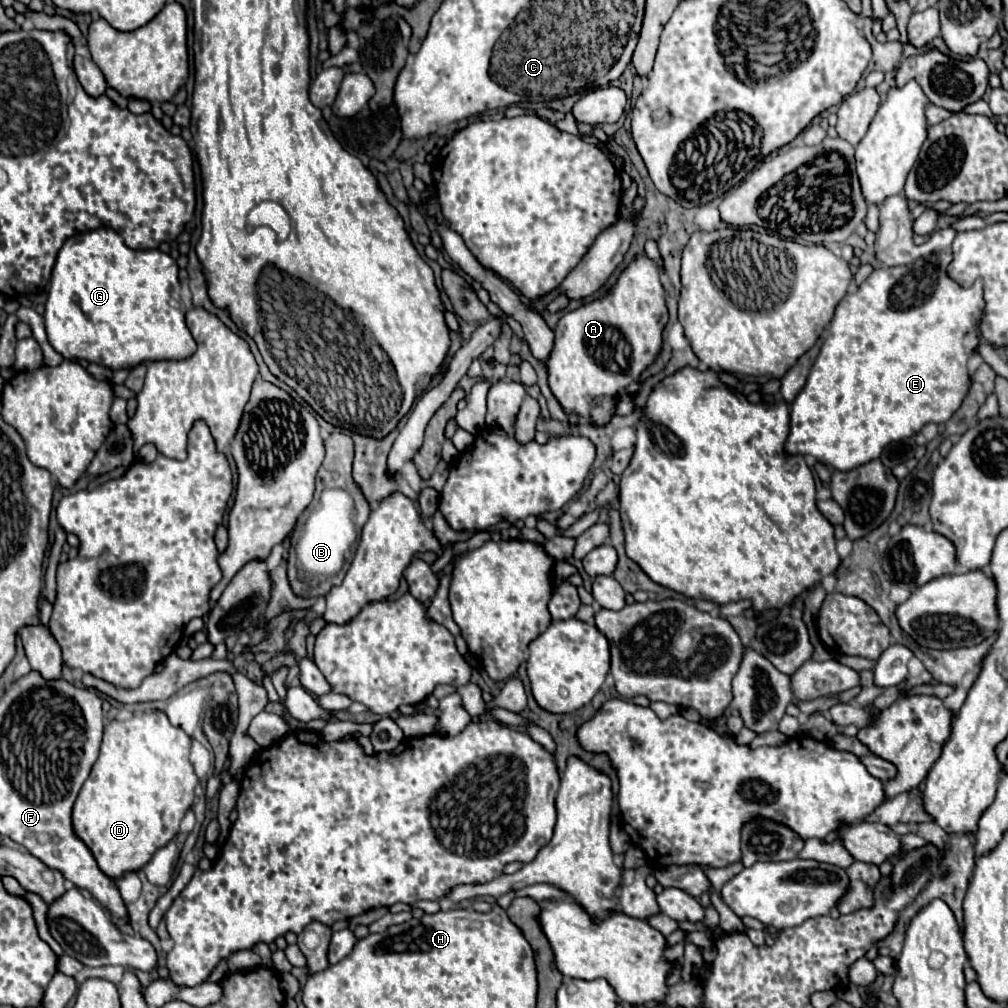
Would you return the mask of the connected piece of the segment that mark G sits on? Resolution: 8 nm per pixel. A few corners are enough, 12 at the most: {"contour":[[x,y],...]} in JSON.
{"contour":[[106,227],[58,251],[64,359],[112,371],[196,351],[176,261]]}

